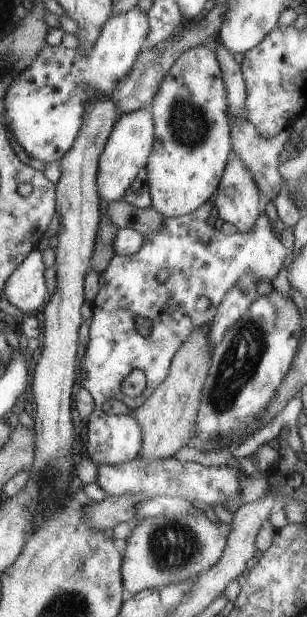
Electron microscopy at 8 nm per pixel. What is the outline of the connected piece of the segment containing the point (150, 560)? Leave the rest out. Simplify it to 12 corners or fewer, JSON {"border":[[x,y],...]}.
{"border":[[155,515],[124,541],[124,600],[196,578],[230,517]]}

